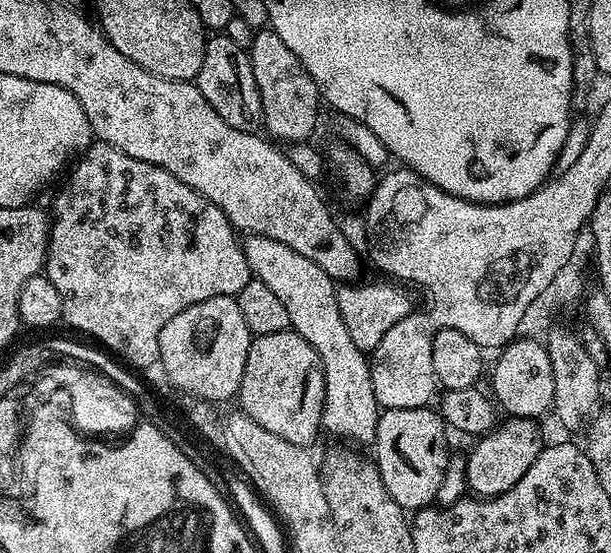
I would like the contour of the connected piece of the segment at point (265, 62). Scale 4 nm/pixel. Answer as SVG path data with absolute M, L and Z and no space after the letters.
M268 26L254 31L253 41L247 51L251 70L255 74L255 86L259 86L264 131L274 141L285 140L286 145L308 141L309 135L317 128L319 93L303 62L295 58L293 51L284 44L283 38L279 38L279 34L275 34Z

